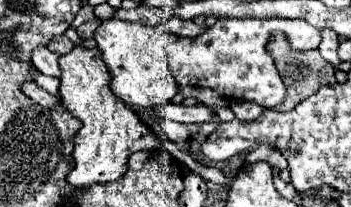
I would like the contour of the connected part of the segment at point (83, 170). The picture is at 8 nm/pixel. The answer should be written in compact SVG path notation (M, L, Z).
M76 46L72 52L62 56L60 70L62 106L82 122L80 130L74 134L74 170L66 178L70 188L80 190L90 184L120 180L128 170L128 160L134 152L154 150L160 146L156 136L138 120L138 116L112 94L110 74L98 48L88 50Z

